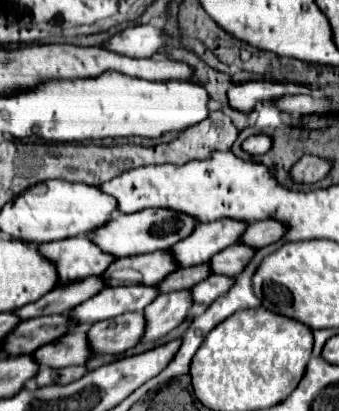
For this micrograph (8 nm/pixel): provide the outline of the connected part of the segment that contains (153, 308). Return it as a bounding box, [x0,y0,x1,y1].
[142,290,194,344]

